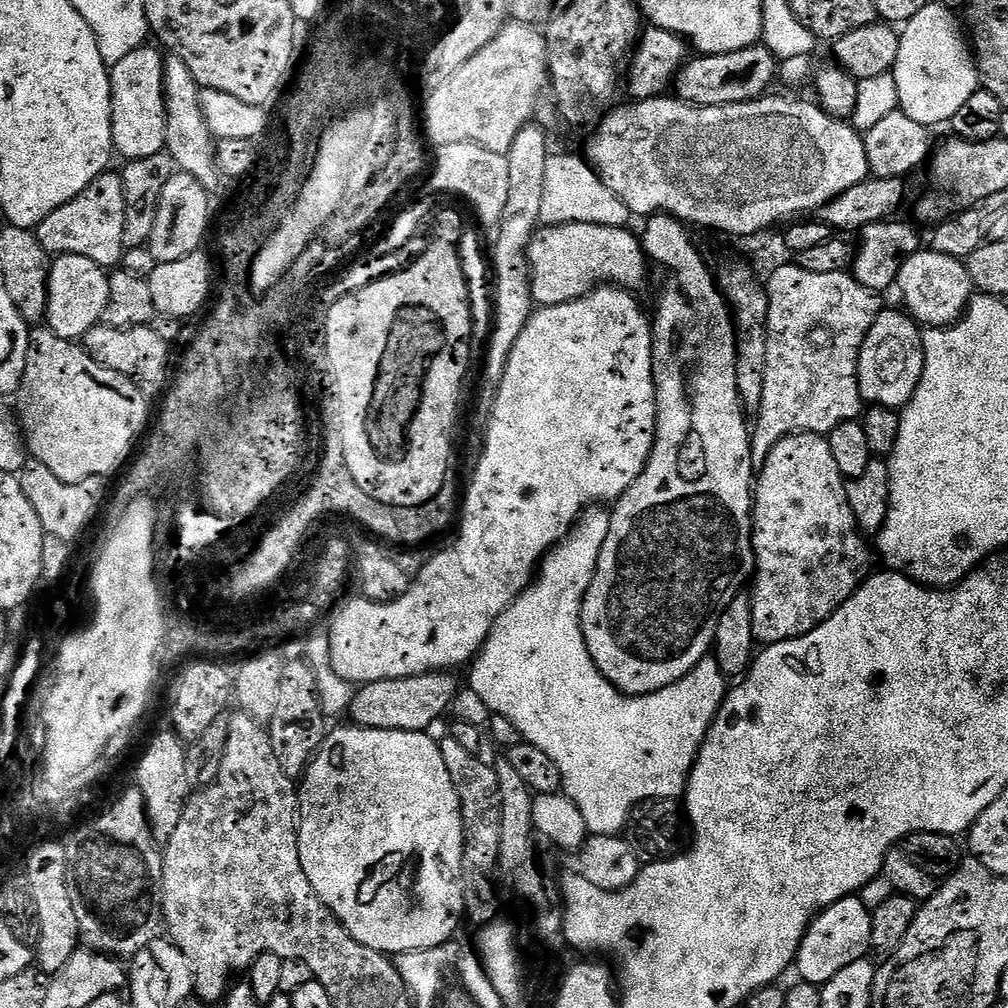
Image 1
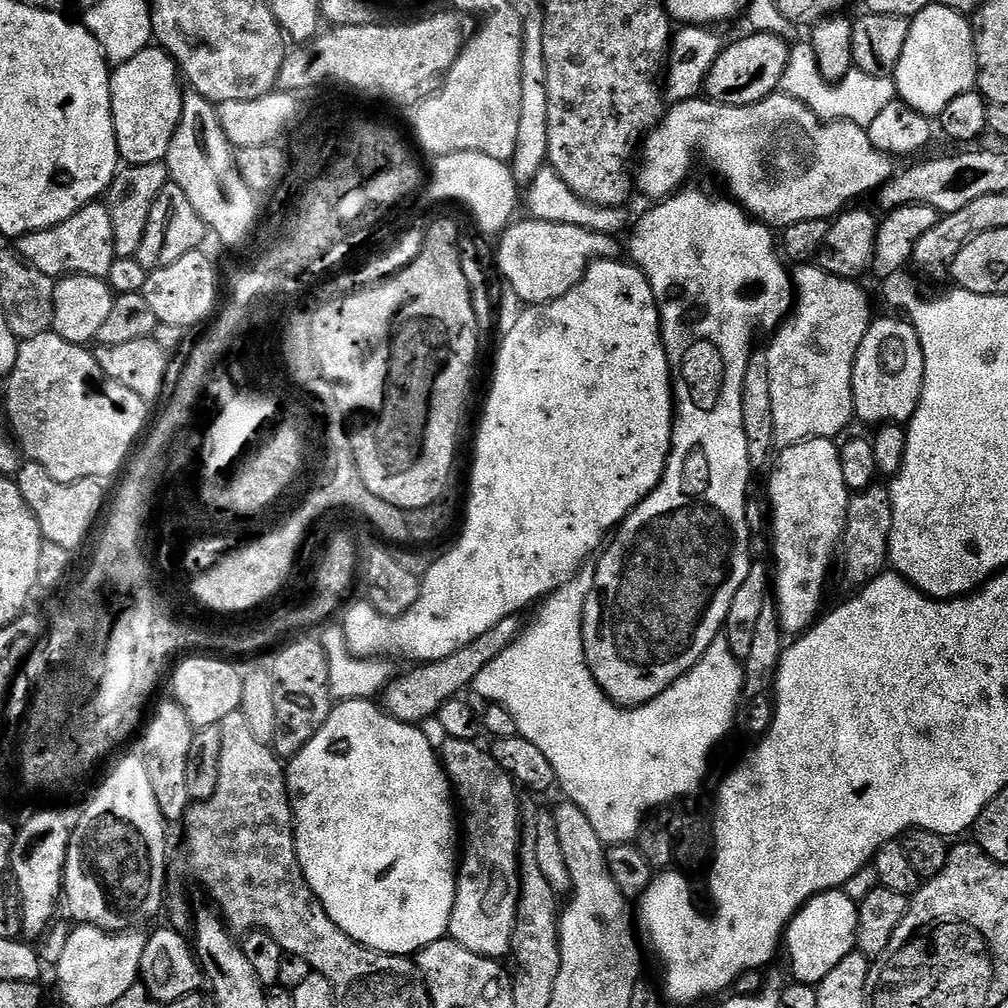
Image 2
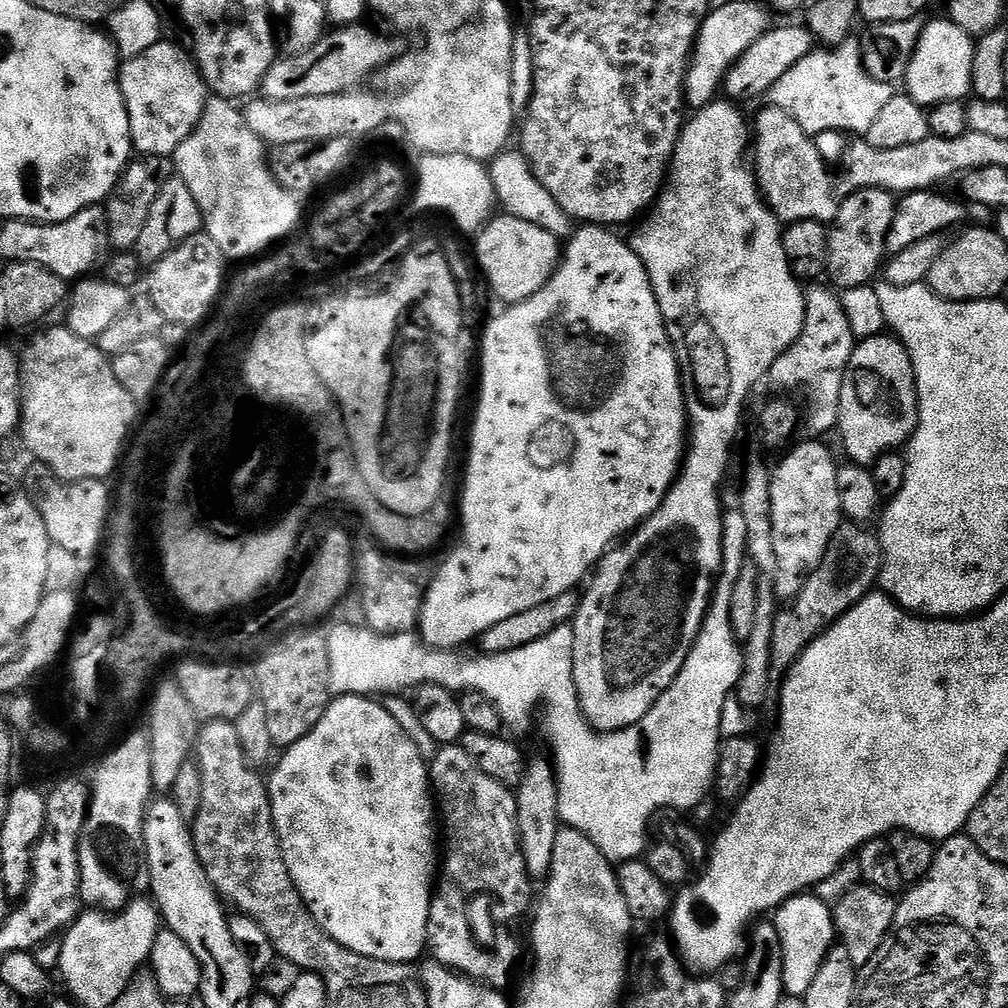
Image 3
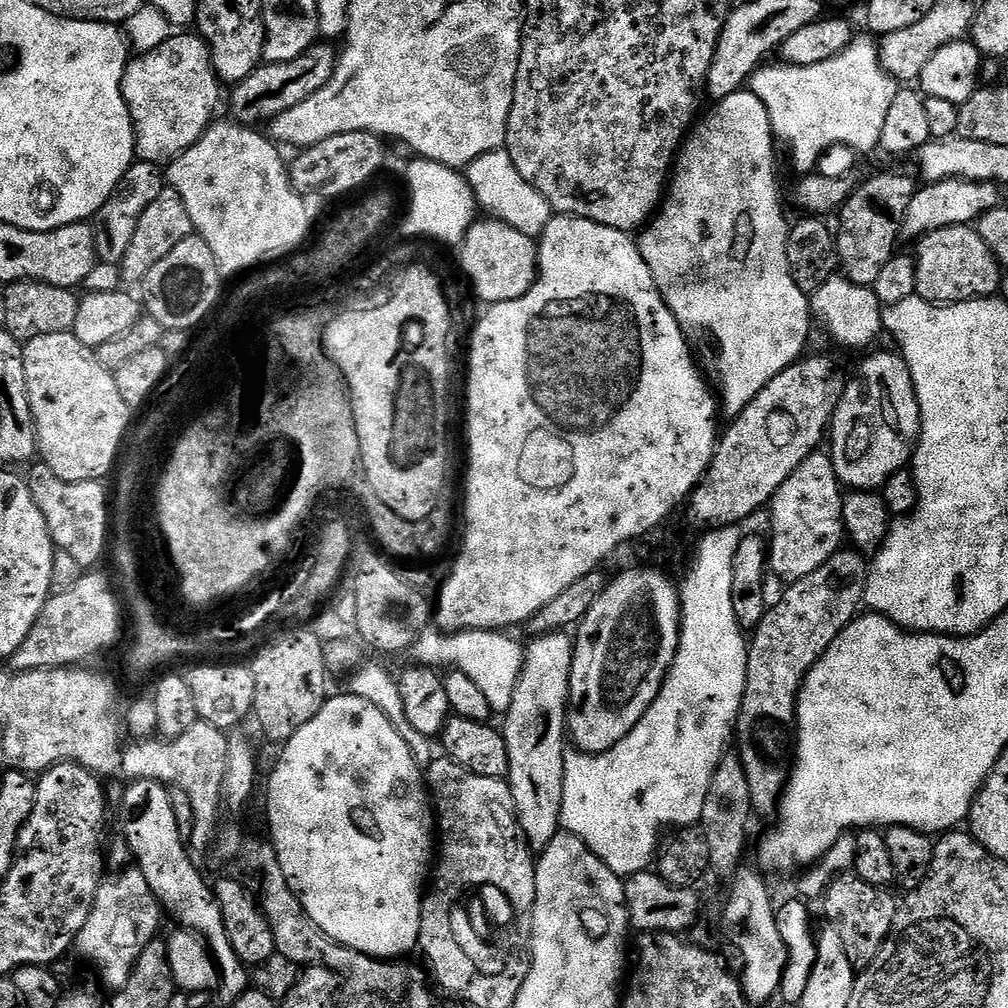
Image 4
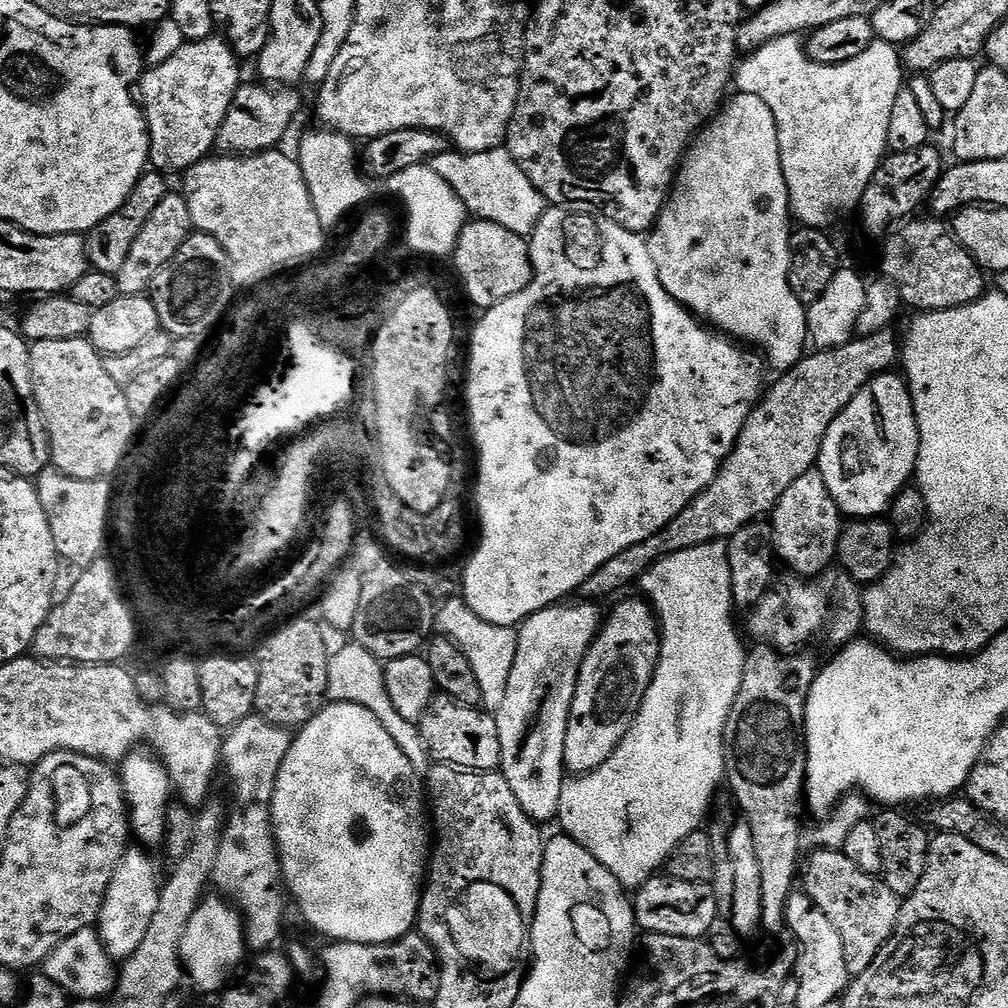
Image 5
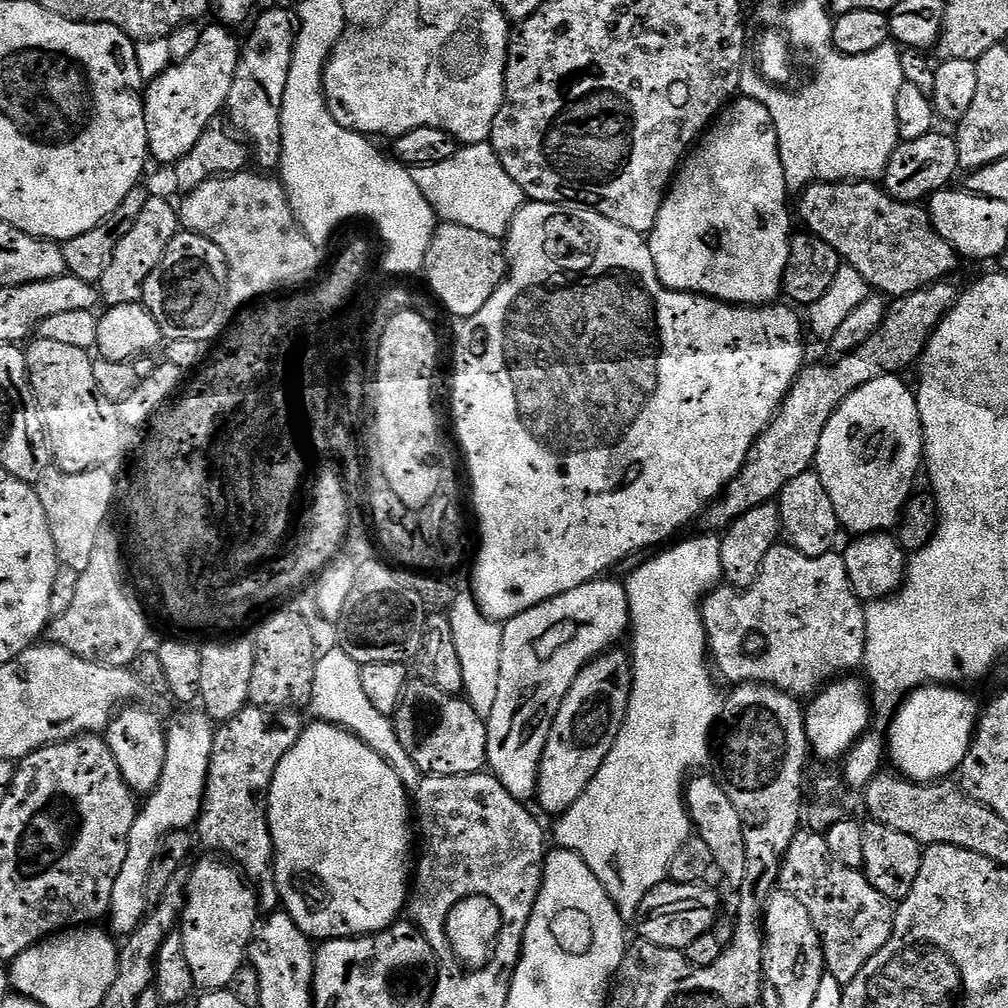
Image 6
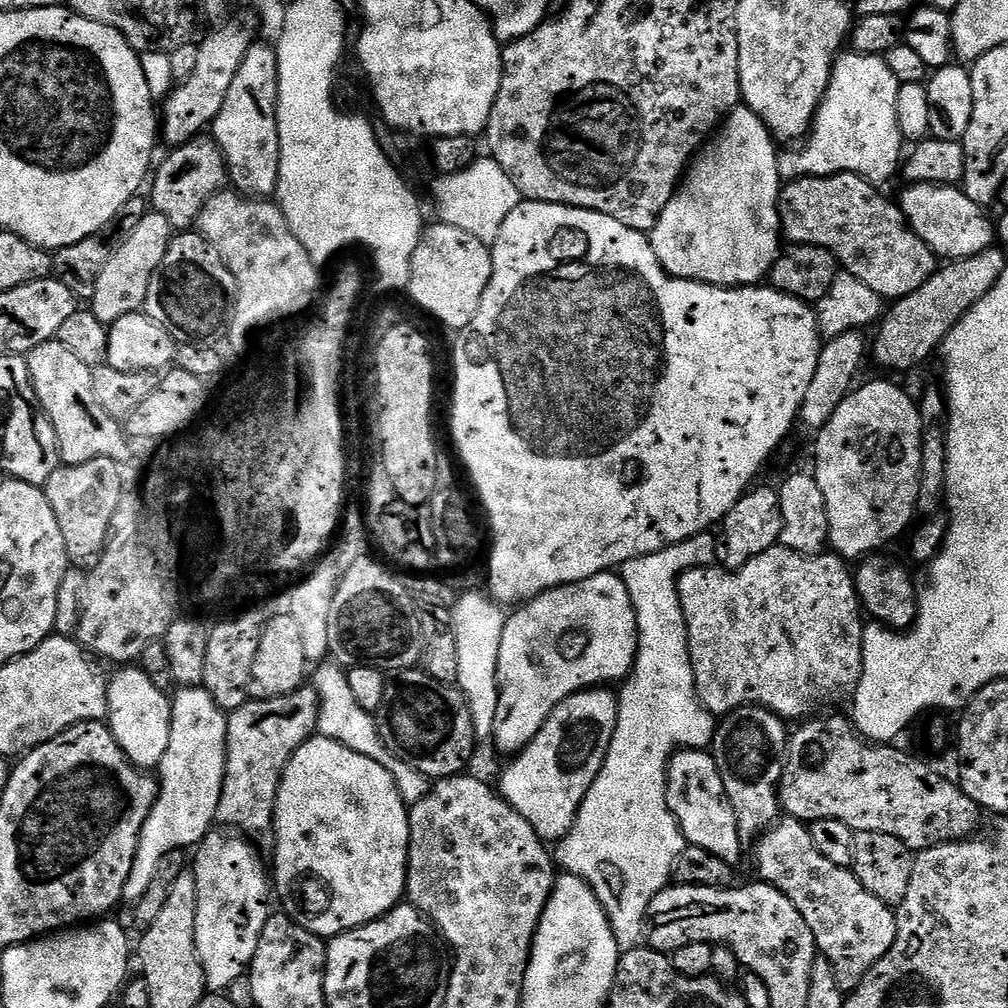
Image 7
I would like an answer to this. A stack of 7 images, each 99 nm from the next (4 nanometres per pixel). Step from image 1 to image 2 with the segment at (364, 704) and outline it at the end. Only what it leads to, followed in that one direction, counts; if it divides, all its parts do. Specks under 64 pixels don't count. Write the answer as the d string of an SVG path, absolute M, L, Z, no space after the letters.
M519 615L502 618L498 626L486 630L486 634L481 634L470 646L458 649L444 660L435 660L433 664L409 667L412 669L405 676L397 675L389 680L388 687L382 693L383 711L398 722L413 726L420 726L424 720L435 717L443 704L457 699L467 684L468 687L475 685L478 674L482 674L482 670L486 670L486 666L490 666L490 662L494 662L502 650L514 643L522 628L520 619Z

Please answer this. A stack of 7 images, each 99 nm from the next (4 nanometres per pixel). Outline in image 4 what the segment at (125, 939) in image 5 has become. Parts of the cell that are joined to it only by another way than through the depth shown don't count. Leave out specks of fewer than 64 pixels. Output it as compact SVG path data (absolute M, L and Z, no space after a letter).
M129 866L113 876L113 880L101 883L90 918L86 918L86 926L76 935L74 948L100 971L106 983L119 986L128 981L142 950L157 939L162 909L139 868Z

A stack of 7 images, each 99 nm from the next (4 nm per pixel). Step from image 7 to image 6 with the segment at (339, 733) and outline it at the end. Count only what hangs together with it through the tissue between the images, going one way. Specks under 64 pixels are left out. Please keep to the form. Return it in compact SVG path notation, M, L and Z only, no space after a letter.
M338 646L329 653L317 659L313 689L309 707L315 716L323 723L336 724L352 732L360 740L366 742L376 753L388 762L396 771L398 778L405 786L413 783L414 769L412 759L402 750L401 743L397 740L396 728L391 717L378 710L362 687L360 664L350 658L348 654Z

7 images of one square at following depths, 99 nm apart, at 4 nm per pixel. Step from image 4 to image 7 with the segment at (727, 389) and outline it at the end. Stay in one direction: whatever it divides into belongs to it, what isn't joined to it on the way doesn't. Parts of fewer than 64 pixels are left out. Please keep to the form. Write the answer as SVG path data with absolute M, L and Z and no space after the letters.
M746 106L733 108L715 135L699 149L666 210L652 227L650 239L658 262L669 274L683 280L701 280L722 288L759 285L763 281L760 279L771 273L772 263L782 251L781 191L778 144L772 131L754 110Z

